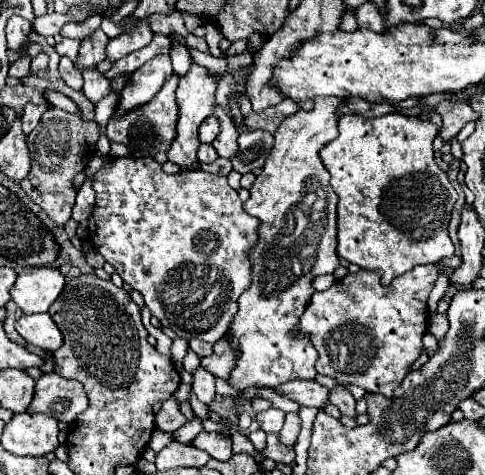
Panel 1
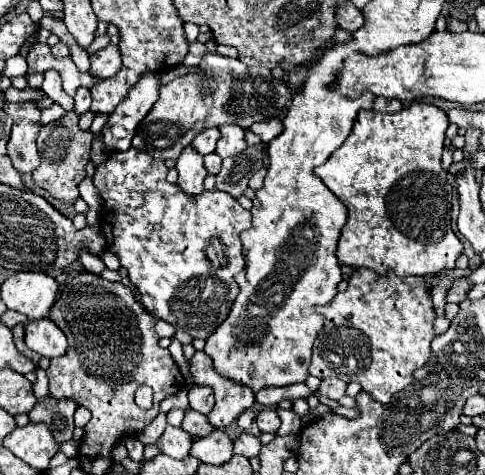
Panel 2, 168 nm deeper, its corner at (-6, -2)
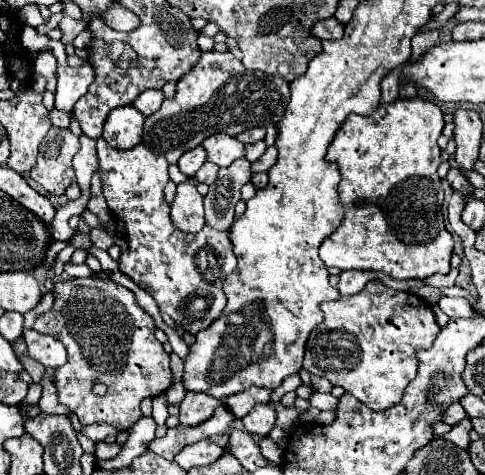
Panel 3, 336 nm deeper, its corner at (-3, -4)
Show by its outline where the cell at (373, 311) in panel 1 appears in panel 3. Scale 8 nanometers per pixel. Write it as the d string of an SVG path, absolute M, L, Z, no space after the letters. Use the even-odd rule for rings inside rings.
M371 281L363 291L321 307L325 307L325 321L309 335L303 367L311 375L329 379L331 385L343 387L373 411L399 403L405 387L417 375L415 351L427 349L433 335L441 331L433 309L421 297L395 291L379 281Z

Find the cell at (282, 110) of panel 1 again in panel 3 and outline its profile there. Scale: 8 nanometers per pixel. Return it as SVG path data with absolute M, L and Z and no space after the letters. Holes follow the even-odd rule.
M255 127L249 131L241 131L241 135L235 135L237 139L241 139L241 143L255 143L261 141L265 137L265 129L263 127Z

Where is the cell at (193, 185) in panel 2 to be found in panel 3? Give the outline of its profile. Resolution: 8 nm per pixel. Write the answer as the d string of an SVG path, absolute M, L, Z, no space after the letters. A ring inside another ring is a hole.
M197 181L177 185L175 201L171 203L171 219L179 231L197 233L205 225L203 221L203 197L197 193Z

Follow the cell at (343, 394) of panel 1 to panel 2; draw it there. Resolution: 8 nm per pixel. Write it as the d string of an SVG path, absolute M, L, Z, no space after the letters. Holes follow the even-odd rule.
M324 379L320 383L320 395L328 397L328 399L334 399L338 401L342 395L346 395L346 383L340 381L340 379Z

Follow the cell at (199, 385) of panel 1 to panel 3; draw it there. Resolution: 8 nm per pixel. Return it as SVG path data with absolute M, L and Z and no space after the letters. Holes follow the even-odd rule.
M185 393L183 401L179 403L179 411L181 411L179 421L181 421L181 425L195 427L195 425L203 423L205 419L213 417L213 413L219 405L221 405L221 401L205 395L205 393Z

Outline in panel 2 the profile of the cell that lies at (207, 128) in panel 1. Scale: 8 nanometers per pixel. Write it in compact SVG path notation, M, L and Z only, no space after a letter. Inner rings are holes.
M210 127L210 129L202 131L202 133L192 141L192 145L194 145L194 149L200 151L202 155L208 155L208 153L212 153L212 151L216 149L216 141L218 141L218 137L220 137L218 127Z

